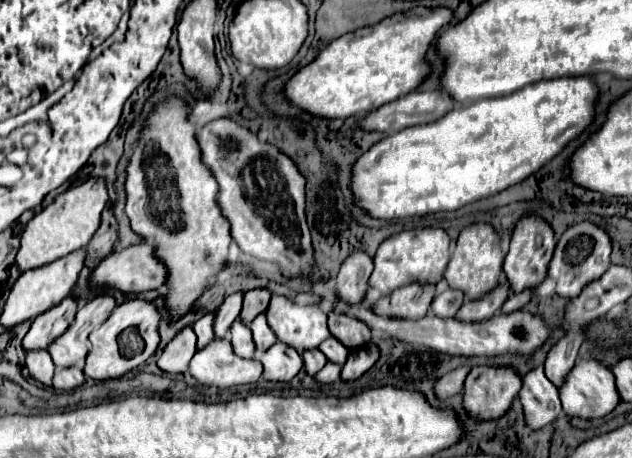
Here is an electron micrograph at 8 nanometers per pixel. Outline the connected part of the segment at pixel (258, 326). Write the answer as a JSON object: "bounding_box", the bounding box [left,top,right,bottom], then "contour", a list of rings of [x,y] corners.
{"bounding_box":[250,313,276,355],"contour":[[[266,313],[258,315],[256,321],[250,323],[250,329],[252,329],[252,335],[254,335],[254,343],[256,343],[258,355],[264,353],[268,347],[272,347],[276,343],[276,335],[274,335],[274,331],[270,329],[270,325],[266,321]]]}

